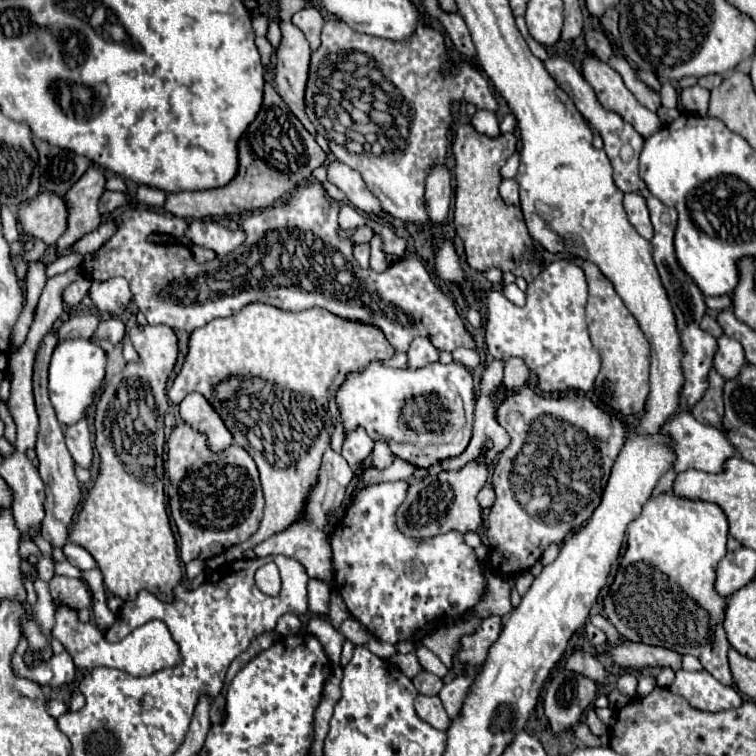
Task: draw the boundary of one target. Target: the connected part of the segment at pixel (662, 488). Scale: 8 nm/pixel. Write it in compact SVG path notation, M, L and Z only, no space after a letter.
M670 469L668 473L664 473L662 479L658 481L658 485L654 487L652 497L658 497L658 495L662 495L662 493L670 493L670 491L672 491L672 481L674 481L674 477L676 477L676 473L674 473L672 469Z

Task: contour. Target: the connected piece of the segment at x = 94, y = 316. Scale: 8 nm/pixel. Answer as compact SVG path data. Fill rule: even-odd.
M84 313L84 315L74 315L68 321L64 321L58 327L60 339L70 339L70 337L92 337L96 327L100 325L100 315L98 313Z

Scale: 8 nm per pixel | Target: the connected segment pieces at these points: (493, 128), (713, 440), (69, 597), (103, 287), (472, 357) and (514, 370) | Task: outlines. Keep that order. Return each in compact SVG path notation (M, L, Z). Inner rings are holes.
M478 109L476 115L472 117L472 125L478 133L482 135L490 135L490 137L498 137L500 135L500 127L498 127L498 119L492 111L482 111Z
M680 413L674 419L666 421L660 427L662 435L670 437L670 447L676 453L676 459L672 463L672 469L676 473L686 471L686 469L700 469L700 471L708 471L708 473L718 473L722 471L722 465L728 457L736 455L736 449L732 447L732 443L726 439L726 435L722 431L718 431L712 425L702 425L700 421L696 421L690 413Z
M54 575L49 582L49 591L56 602L70 603L74 609L90 605L90 591L84 581Z
M114 277L108 281L92 281L90 299L100 313L122 313L130 301L132 293L124 277Z
M464 347L454 349L454 351L452 351L452 357L454 357L454 361L460 361L460 363L464 363L464 365L470 367L470 369L476 369L478 363L480 363L478 353L472 351L472 349L464 349Z
M510 357L504 365L504 383L512 385L512 389L520 389L526 383L526 377L530 377L528 367L520 357ZM522 383L522 385L518 385Z

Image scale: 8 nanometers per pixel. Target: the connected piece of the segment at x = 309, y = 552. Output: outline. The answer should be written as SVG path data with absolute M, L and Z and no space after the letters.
M328 449L324 453L322 459L322 467L320 467L320 479L318 485L312 489L308 503L306 503L306 513L304 517L290 525L286 531L272 535L270 539L262 541L260 545L254 547L256 557L268 557L268 555L286 555L286 557L294 557L300 563L304 563L308 575L312 579L322 579L324 583L330 583L330 589L334 589L334 567L332 567L332 553L330 553L330 537L332 537L332 525L328 525L328 515L332 509L336 509L342 499L344 499L344 489L346 485L352 481L354 471L352 467L346 463L346 459L342 459L342 455L334 453L332 449Z

